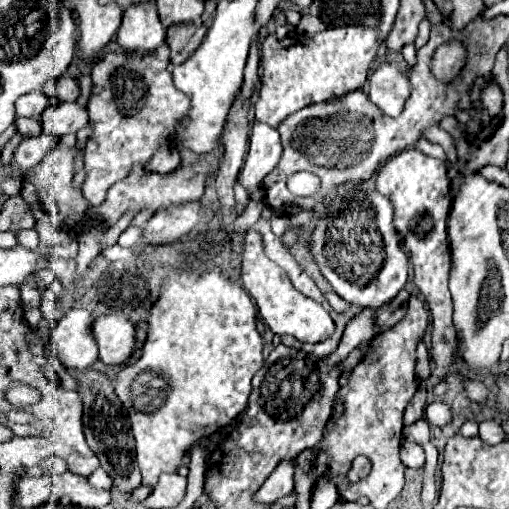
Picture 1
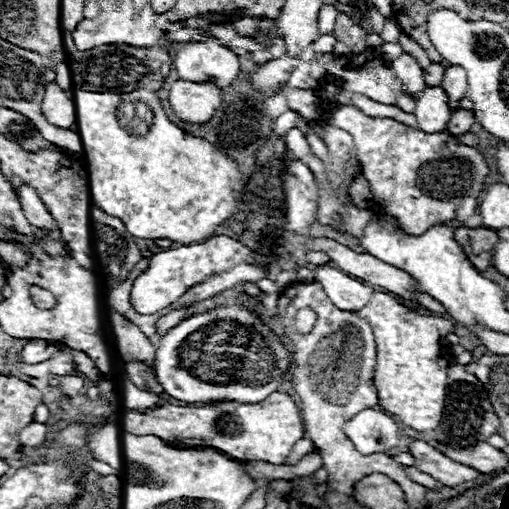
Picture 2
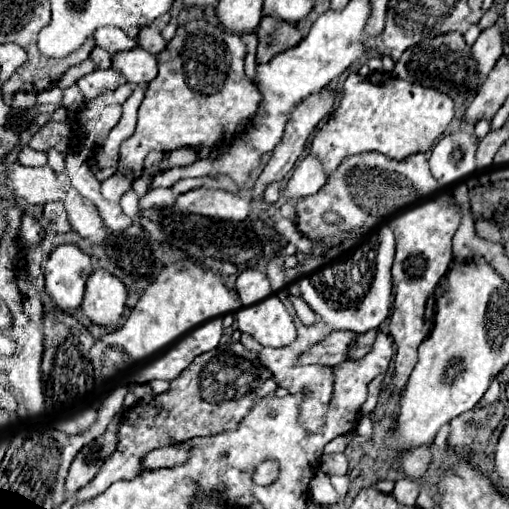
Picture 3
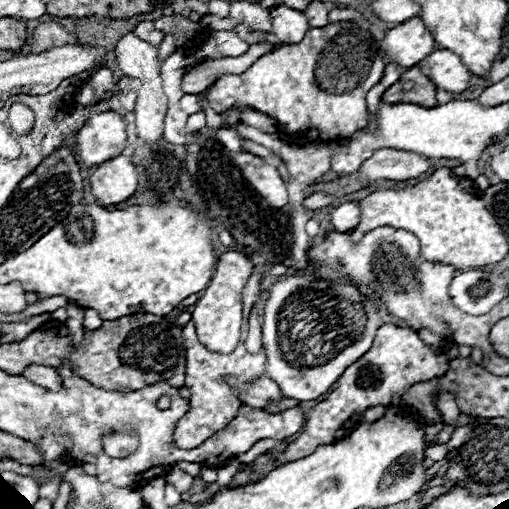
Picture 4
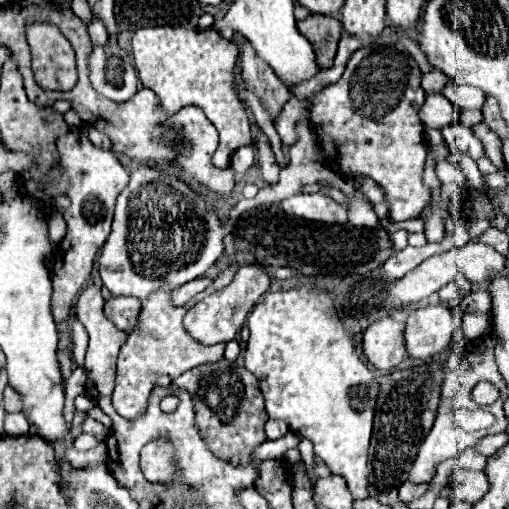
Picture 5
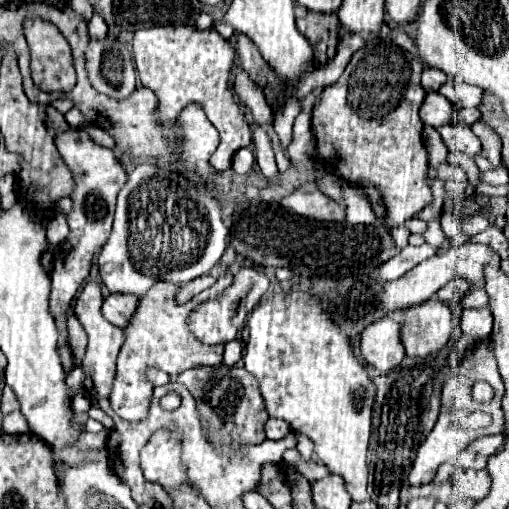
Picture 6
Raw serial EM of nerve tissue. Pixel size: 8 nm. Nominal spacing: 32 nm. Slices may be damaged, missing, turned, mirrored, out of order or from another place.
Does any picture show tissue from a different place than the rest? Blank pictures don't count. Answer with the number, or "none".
none

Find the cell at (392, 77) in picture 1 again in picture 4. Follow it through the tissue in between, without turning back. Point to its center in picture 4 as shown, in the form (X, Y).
(475, 293)

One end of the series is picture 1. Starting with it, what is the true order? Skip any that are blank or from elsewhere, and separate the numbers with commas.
1, 2, 3, 4, 5, 6

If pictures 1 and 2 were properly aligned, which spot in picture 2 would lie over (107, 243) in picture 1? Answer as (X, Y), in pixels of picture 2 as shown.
(295, 116)

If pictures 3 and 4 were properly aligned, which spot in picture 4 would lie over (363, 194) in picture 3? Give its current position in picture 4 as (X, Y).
(380, 261)

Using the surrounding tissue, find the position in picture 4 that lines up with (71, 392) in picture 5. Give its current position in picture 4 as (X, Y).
(222, 481)

